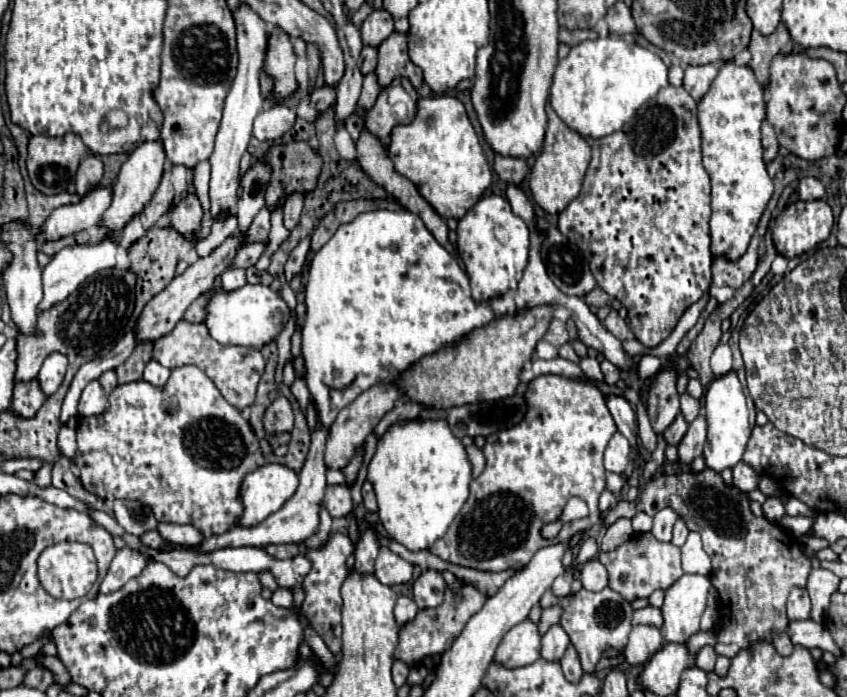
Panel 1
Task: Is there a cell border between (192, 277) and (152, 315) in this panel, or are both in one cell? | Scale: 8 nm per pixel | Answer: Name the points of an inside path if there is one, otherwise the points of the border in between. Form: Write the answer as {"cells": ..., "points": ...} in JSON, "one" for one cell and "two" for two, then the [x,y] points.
{"cells":"one","points":[[183,296],[148,309]]}

